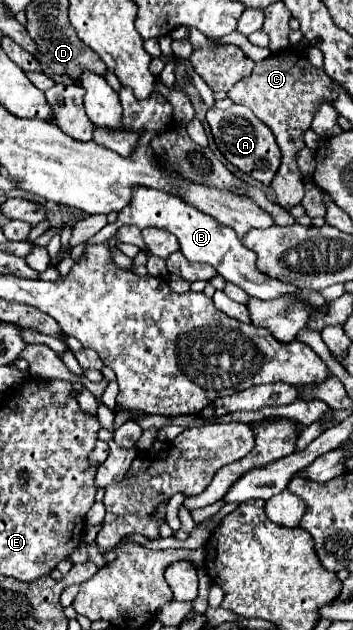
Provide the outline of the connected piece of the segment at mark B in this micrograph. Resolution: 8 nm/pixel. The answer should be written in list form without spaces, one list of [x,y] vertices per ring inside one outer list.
[[[136,188],[132,194],[132,204],[126,206],[120,214],[118,220],[112,224],[107,224],[98,234],[90,237],[87,242],[83,242],[72,249],[72,259],[76,259],[82,255],[86,244],[99,244],[112,238],[120,226],[124,224],[136,224],[138,228],[148,228],[148,226],[156,226],[156,228],[164,228],[168,232],[172,232],[178,242],[180,242],[180,250],[182,254],[190,260],[190,262],[206,262],[210,266],[214,266],[218,270],[218,274],[226,280],[232,282],[236,286],[240,286],[246,294],[260,298],[260,300],[272,300],[276,296],[284,296],[284,294],[294,294],[298,300],[302,300],[302,304],[308,306],[310,312],[326,312],[328,310],[328,300],[324,300],[324,296],[320,292],[312,292],[306,288],[296,288],[292,284],[284,284],[276,278],[270,278],[266,274],[262,274],[256,268],[256,254],[252,250],[248,250],[240,238],[236,236],[236,232],[228,226],[222,226],[218,220],[214,220],[212,216],[200,212],[198,208],[192,208],[188,202],[184,202],[178,196],[170,196],[166,192],[160,190],[152,190],[152,188]]]

